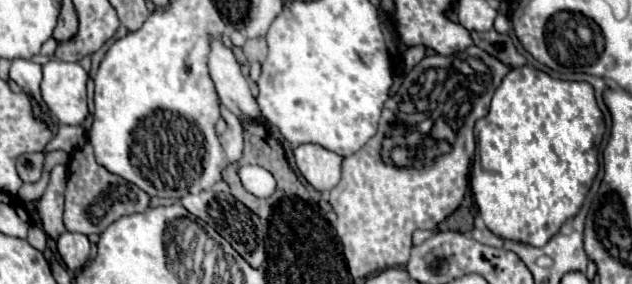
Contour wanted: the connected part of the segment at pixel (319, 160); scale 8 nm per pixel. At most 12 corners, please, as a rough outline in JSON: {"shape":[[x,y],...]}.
{"shape":[[301,144],[295,164],[319,192],[341,180],[341,156]]}

